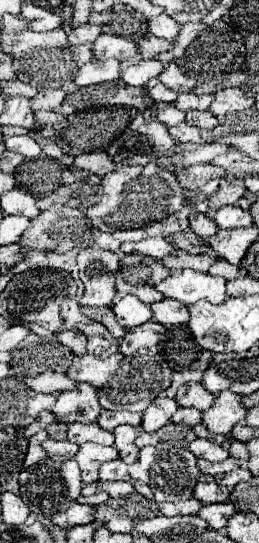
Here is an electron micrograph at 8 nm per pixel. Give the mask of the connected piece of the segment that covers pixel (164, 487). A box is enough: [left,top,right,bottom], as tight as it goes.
[100,446,200,502]

